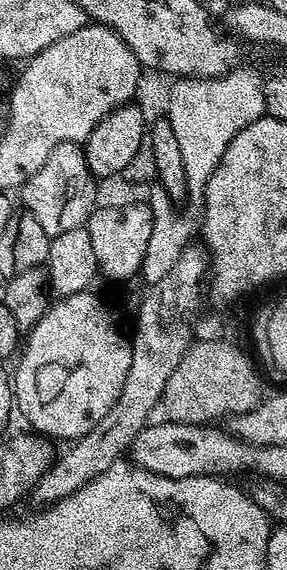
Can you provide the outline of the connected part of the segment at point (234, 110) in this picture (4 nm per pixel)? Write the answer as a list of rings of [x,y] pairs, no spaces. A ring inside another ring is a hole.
[[[236,66],[230,72],[213,80],[179,78],[171,85],[171,101],[166,119],[177,134],[181,146],[181,162],[185,164],[188,197],[202,201],[207,179],[221,162],[229,142],[247,124],[257,122],[265,114],[264,77],[255,68]]]

